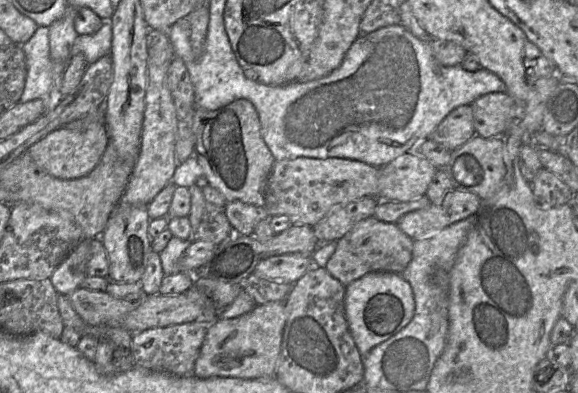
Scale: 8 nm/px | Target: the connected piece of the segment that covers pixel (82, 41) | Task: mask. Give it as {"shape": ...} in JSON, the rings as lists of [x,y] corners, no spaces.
{"shape":[[[103,20],[101,28],[91,35],[77,35],[71,49],[71,56],[82,54],[88,64],[92,64],[104,55],[110,54],[112,27],[109,20]]]}

